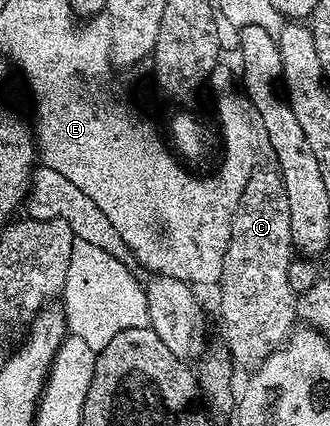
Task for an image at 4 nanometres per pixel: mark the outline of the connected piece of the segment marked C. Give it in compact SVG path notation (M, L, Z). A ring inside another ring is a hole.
M255 169L239 198L239 207L232 218L231 232L218 283L220 310L227 326L225 345L237 361L260 362L283 344L294 328L294 320L297 321L298 318L298 296L294 292L296 288L291 278L295 246L290 230L290 204L284 181L275 169Z

